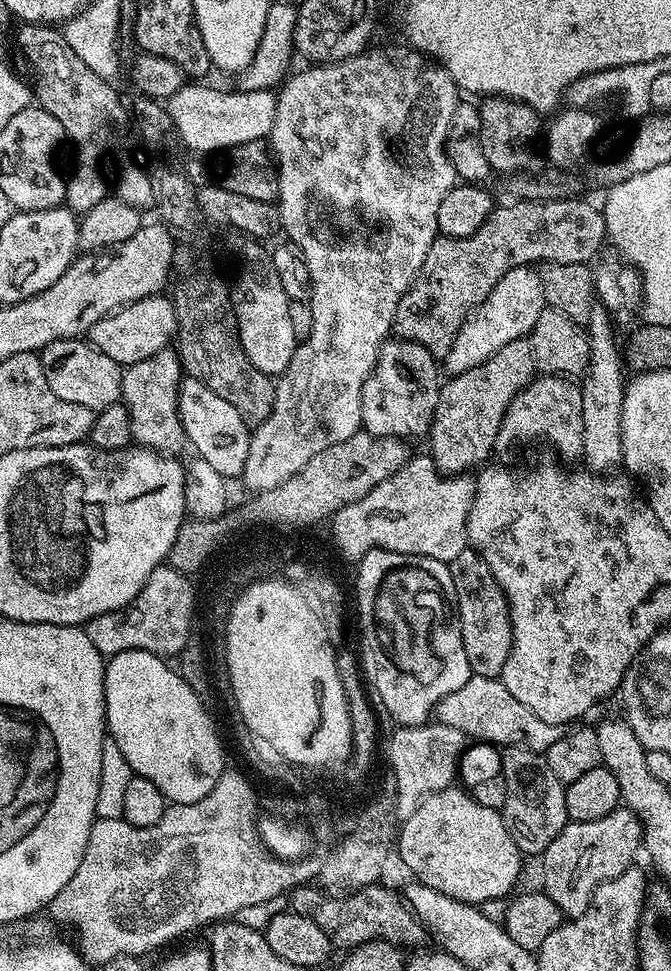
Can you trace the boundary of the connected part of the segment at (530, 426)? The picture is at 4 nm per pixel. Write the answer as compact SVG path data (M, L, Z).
M537 375L508 404L496 448L502 450L511 444L524 444L527 440L545 440L564 456L579 457L583 453L582 394L571 379L561 375Z

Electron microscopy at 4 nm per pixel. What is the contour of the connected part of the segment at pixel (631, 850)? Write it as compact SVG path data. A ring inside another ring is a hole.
M626 807L615 808L606 818L577 824L569 822L550 842L542 854L544 860L543 892L558 906L561 914L575 918L586 914L594 890L610 878L618 878L633 867L636 851L642 848L640 820Z

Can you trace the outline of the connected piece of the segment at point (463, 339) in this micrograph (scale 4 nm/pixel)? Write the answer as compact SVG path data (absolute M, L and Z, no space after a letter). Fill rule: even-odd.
M532 266L510 269L490 290L488 296L480 304L477 304L462 321L461 328L453 340L452 349L442 358L443 371L445 368L448 371L447 375L453 377L462 374L466 370L474 370L474 366L486 362L486 358L490 358L495 352L502 350L502 346L506 346L515 340L525 339L531 333L534 322L538 320L538 314L542 314L544 307L546 305L539 271Z

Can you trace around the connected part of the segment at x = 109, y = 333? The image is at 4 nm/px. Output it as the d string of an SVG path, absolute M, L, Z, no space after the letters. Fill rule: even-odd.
M167 295L147 296L124 308L118 308L109 316L103 316L90 333L90 343L102 354L114 358L122 366L142 362L169 347L176 336L176 311Z

